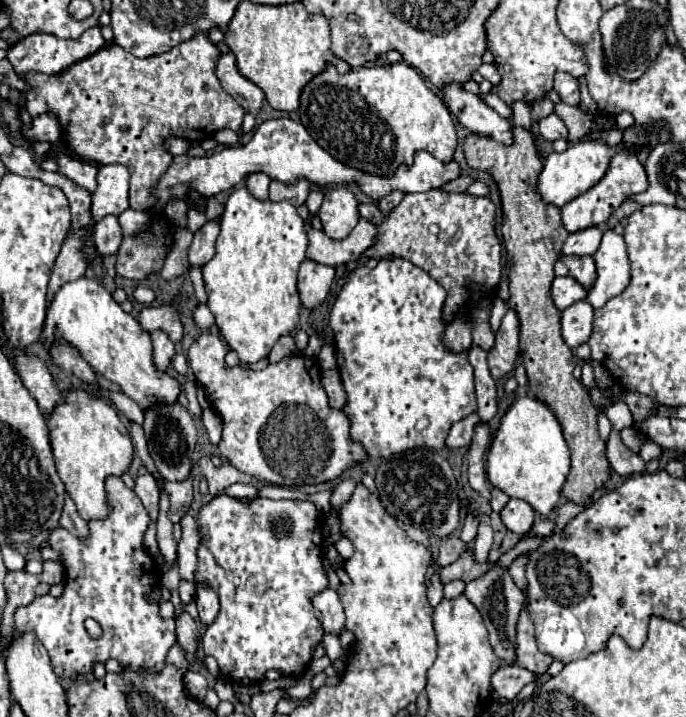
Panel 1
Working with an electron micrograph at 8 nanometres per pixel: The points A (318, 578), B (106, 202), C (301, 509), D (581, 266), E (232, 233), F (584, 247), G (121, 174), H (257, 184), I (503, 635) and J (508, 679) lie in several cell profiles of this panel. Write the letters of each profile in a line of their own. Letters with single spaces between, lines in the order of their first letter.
A C
B G
D
E
F
H
I
J

